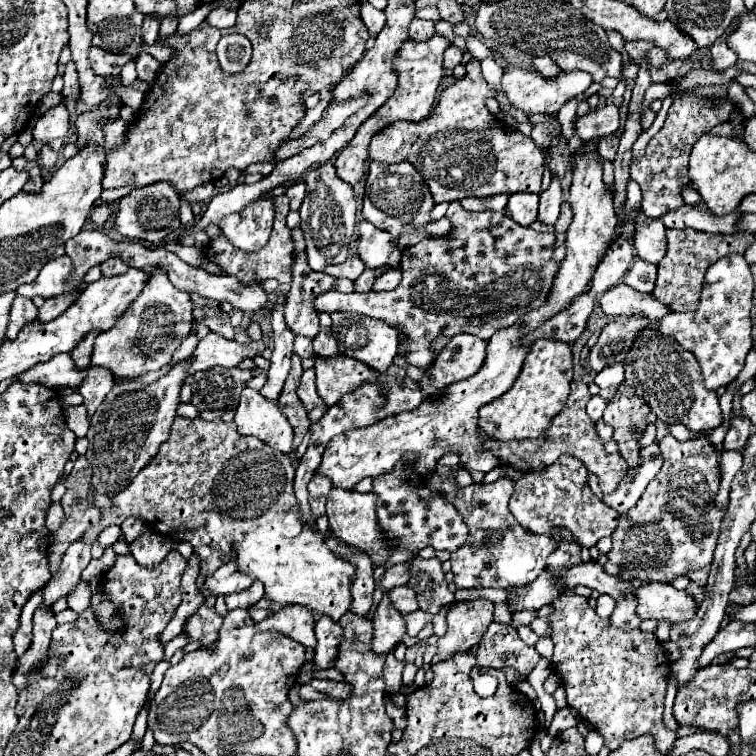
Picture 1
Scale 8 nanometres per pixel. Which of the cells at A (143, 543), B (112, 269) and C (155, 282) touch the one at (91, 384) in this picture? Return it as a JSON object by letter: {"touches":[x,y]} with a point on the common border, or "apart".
{"A":"apart","B":"apart","C":{"touches":[104,368]}}

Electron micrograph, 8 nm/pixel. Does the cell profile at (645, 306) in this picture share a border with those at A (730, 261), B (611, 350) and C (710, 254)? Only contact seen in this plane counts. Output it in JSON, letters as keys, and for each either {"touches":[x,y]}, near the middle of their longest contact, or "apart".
{"A":{"touches":[664,317]},"B":{"touches":[636,315]},"C":{"touches":[662,302]}}

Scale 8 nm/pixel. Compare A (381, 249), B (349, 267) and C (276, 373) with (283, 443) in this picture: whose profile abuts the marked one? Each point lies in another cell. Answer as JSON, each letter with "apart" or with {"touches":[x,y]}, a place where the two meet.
{"A":"apart","B":"apart","C":{"touches":[266,397]}}

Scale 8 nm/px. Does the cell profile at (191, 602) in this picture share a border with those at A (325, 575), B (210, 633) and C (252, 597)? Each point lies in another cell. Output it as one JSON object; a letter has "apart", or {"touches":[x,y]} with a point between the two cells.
{"A":{"touches":[199,563]},"B":{"touches":[191,615]},"C":"apart"}

